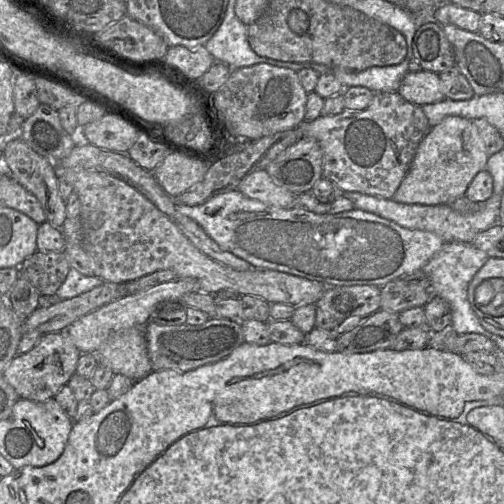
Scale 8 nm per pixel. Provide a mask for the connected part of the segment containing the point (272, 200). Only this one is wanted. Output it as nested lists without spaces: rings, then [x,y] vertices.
[[[258,170],[248,174],[237,189],[249,198],[284,209],[295,207],[297,195],[299,195],[276,184],[266,170]]]

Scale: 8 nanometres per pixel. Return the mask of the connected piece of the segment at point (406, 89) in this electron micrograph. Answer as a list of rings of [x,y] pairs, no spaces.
[[[426,70],[409,71],[402,79],[397,92],[408,102],[418,106],[446,99],[441,90],[439,74]]]

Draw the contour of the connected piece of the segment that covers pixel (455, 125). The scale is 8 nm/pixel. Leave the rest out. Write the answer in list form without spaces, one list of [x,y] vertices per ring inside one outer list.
[[[447,116],[432,127],[419,144],[412,163],[392,199],[405,204],[447,204],[465,195],[476,174],[486,169],[488,158],[474,122],[459,116]]]

